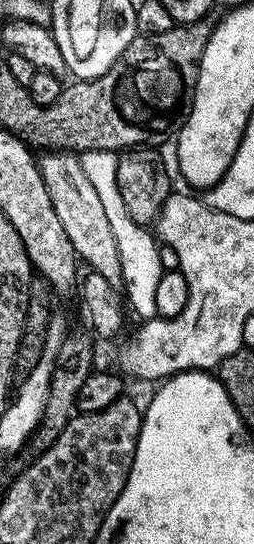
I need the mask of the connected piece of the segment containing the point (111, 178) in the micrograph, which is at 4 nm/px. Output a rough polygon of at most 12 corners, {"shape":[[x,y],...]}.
{"shape":[[85,151],[81,169],[105,208],[121,257],[122,294],[156,318],[161,244],[117,189],[119,155]]}

